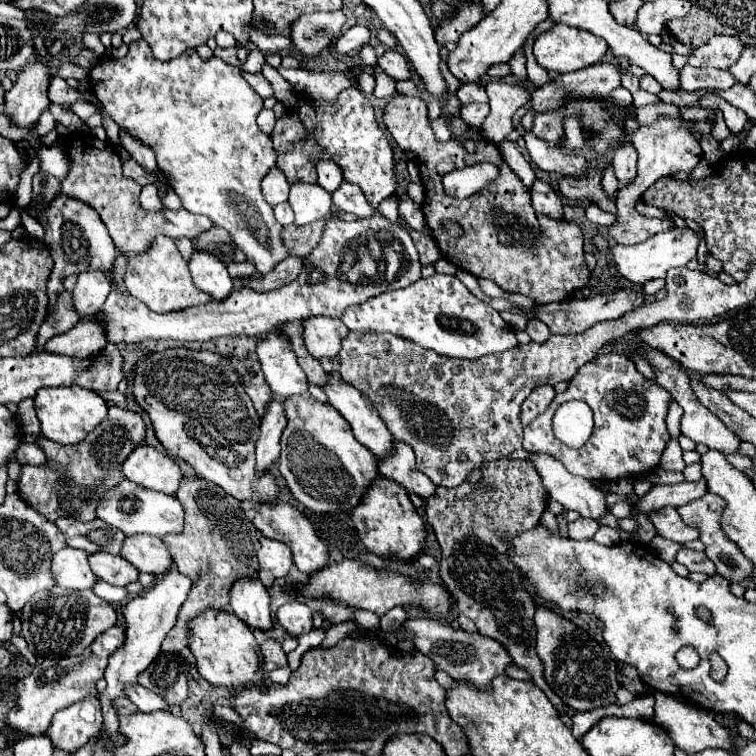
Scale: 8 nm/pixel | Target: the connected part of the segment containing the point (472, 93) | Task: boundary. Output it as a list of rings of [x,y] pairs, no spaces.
[[[464,83],[464,85],[460,85],[458,99],[460,99],[462,105],[474,103],[474,101],[478,101],[478,103],[486,103],[488,101],[484,87],[478,85],[478,83]]]

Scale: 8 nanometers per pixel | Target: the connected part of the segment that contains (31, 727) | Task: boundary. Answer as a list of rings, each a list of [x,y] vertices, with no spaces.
[[[114,625],[106,633],[98,635],[96,641],[90,647],[86,647],[80,657],[68,657],[60,661],[44,659],[42,663],[38,663],[28,677],[16,683],[18,703],[8,715],[8,725],[28,735],[44,735],[46,729],[50,727],[52,715],[58,709],[64,709],[76,701],[82,701],[84,697],[96,695],[96,681],[104,677],[108,657],[124,643],[124,639],[126,639],[126,627]]]

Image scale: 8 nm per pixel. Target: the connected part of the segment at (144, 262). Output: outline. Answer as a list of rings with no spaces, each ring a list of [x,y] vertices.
[[[158,237],[158,241],[154,241],[152,249],[144,255],[138,255],[138,257],[128,255],[128,269],[124,275],[124,283],[126,283],[128,291],[154,313],[182,311],[182,309],[206,305],[212,301],[212,297],[208,293],[196,289],[196,285],[190,277],[186,259],[180,255],[174,241],[168,237]]]

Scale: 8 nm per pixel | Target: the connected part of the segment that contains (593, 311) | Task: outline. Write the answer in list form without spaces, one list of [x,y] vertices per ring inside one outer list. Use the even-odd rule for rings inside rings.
[[[624,287],[624,289],[618,289],[618,291],[606,293],[606,295],[594,295],[594,297],[586,297],[586,299],[540,305],[534,311],[534,315],[536,315],[536,319],[544,321],[552,333],[582,333],[582,331],[590,329],[592,325],[596,325],[596,323],[600,323],[604,319],[618,319],[624,313],[640,307],[642,303],[644,303],[644,295],[642,293],[634,293],[632,289]]]

